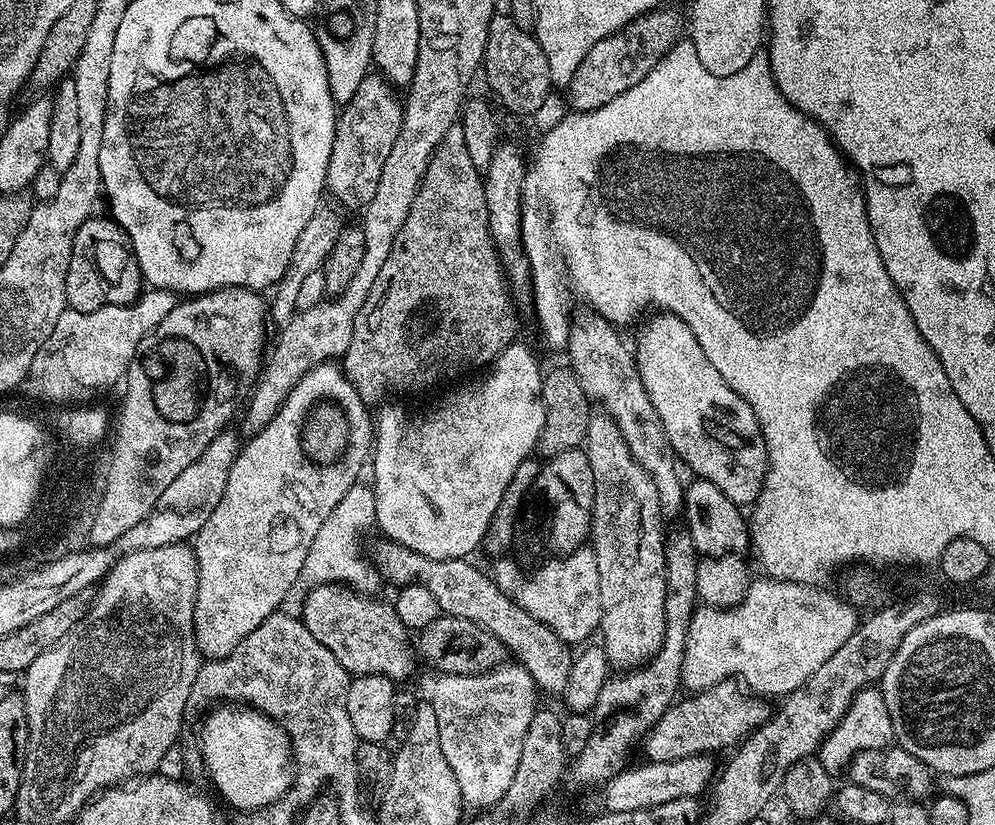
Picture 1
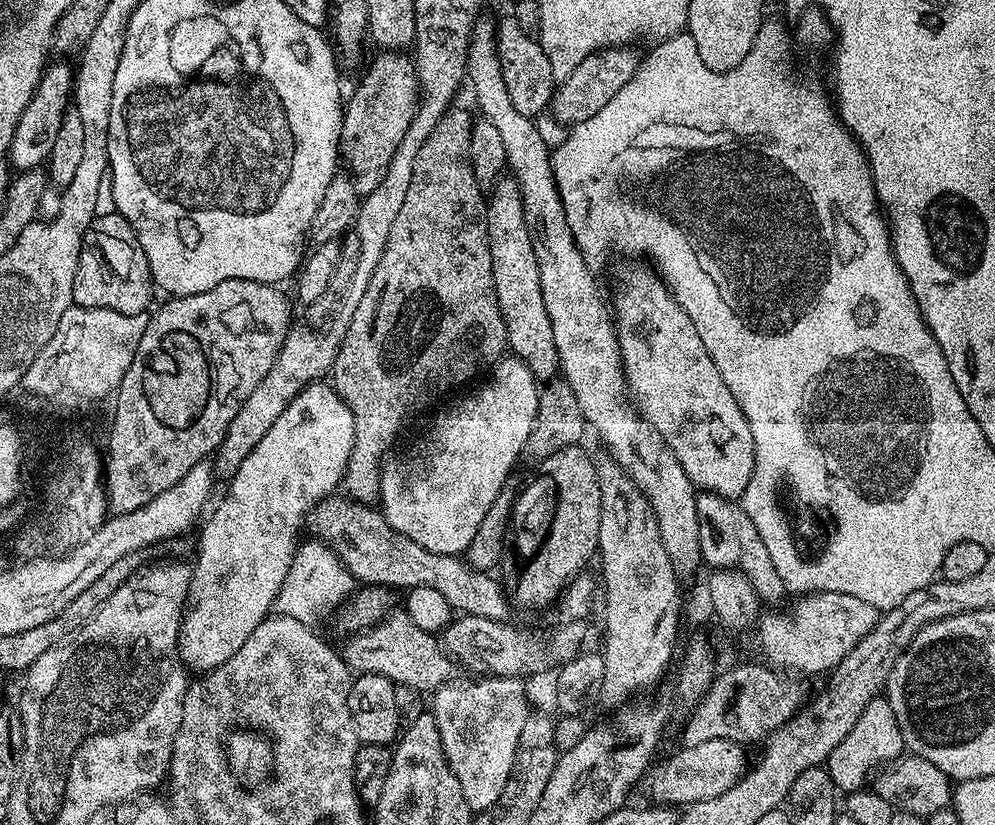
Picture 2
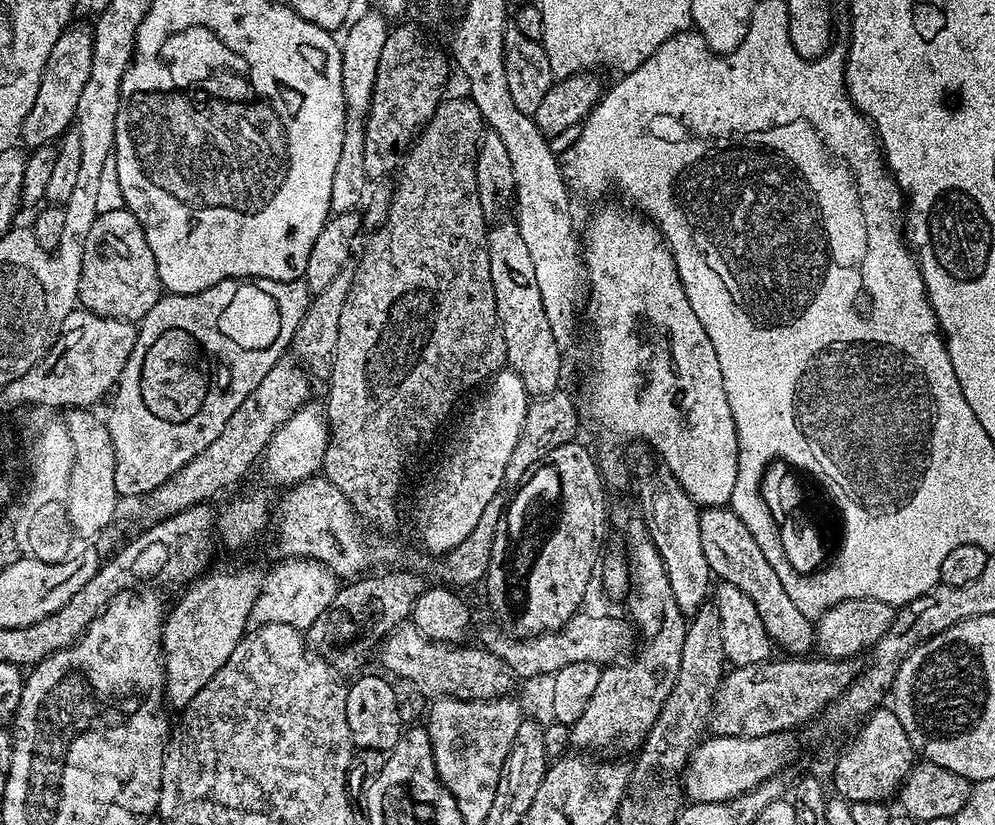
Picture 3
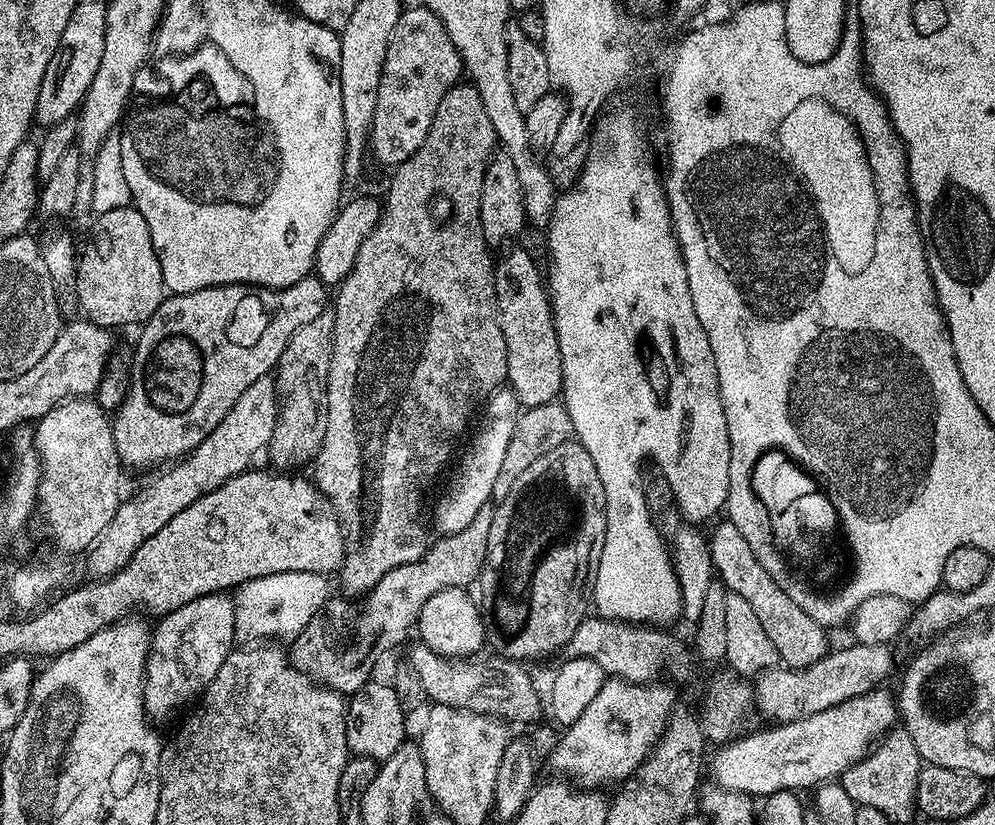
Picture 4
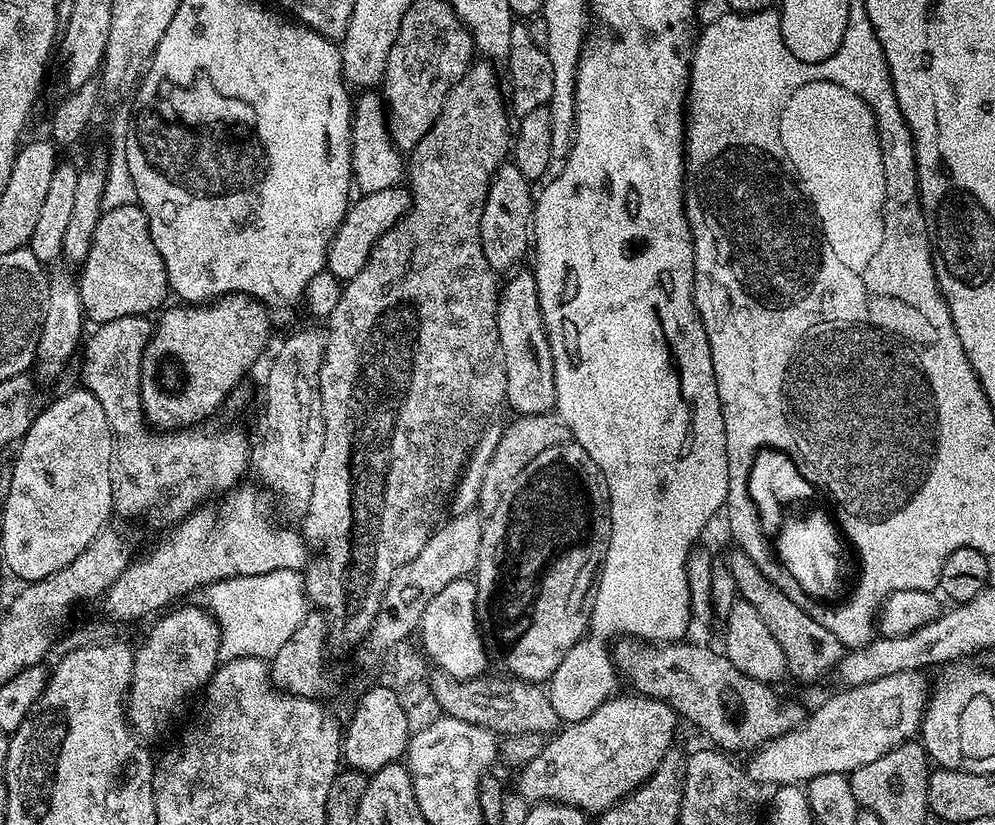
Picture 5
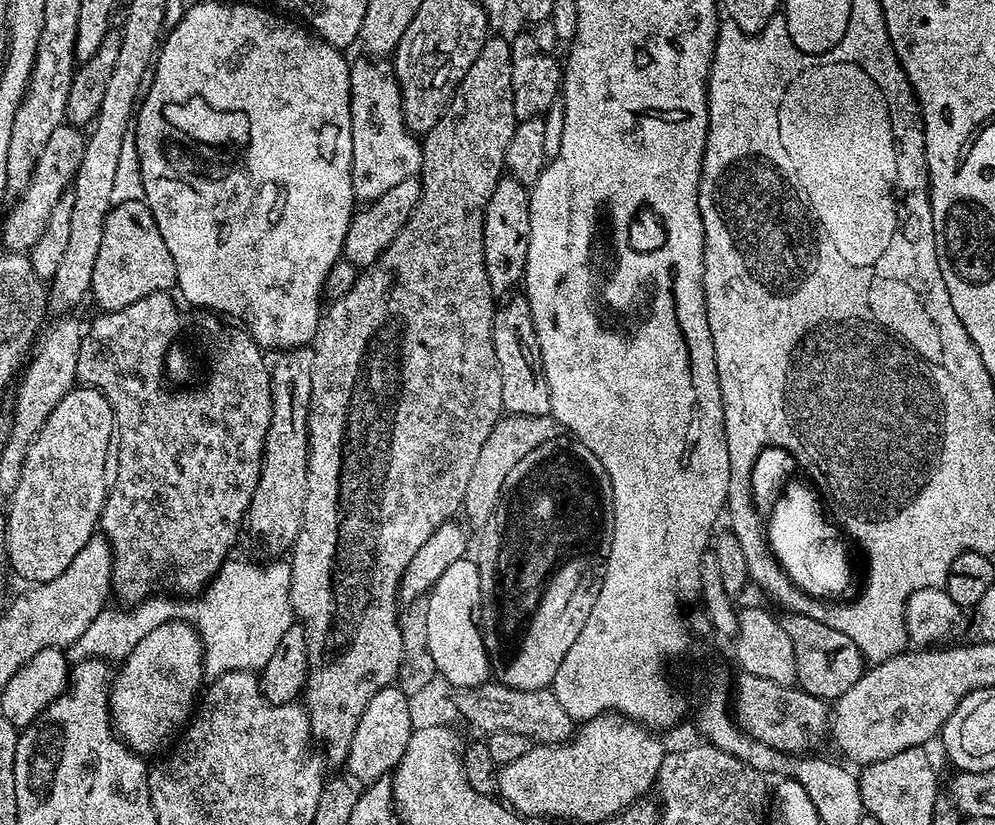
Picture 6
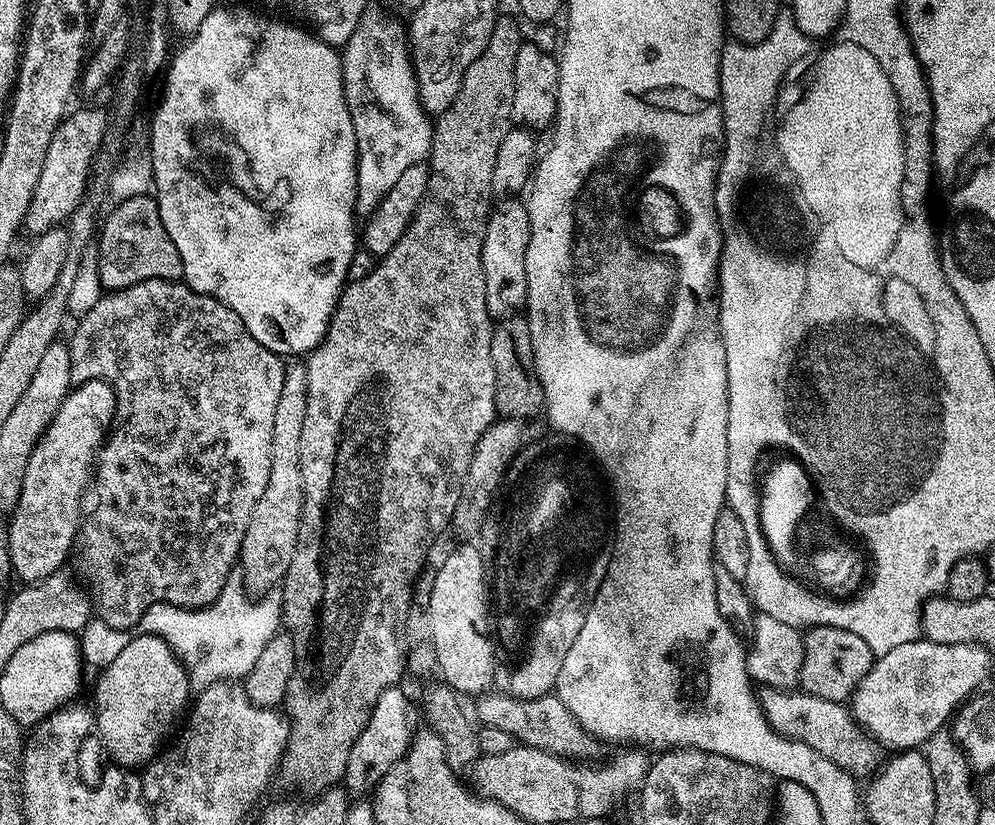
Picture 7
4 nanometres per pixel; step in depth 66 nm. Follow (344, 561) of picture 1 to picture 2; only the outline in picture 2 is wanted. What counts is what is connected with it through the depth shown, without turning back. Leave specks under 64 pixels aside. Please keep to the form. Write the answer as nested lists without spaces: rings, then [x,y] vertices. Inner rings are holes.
[[[308,538],[296,549],[296,557],[286,574],[286,582],[282,582],[282,590],[276,596],[274,608],[281,616],[298,618],[298,622],[315,625],[323,612],[335,613],[352,595],[357,584],[357,580],[323,540]]]

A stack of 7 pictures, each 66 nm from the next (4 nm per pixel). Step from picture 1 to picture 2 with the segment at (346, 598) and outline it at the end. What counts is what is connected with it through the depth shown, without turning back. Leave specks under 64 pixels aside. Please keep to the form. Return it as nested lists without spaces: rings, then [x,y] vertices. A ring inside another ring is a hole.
[[[393,610],[380,623],[351,637],[348,649],[342,655],[349,668],[356,674],[378,674],[390,678],[392,683],[405,684],[421,694],[435,693],[437,688],[449,683],[448,671],[454,668],[453,661],[440,647],[437,637],[424,632],[422,626],[410,622],[410,614]]]

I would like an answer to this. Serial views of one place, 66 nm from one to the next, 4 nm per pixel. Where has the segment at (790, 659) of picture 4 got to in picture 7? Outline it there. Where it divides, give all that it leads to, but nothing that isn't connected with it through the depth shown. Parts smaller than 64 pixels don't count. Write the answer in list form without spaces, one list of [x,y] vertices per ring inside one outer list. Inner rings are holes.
[[[834,626],[809,628],[803,633],[803,638],[804,657],[799,687],[818,698],[851,701],[856,694],[856,687],[873,666],[874,657],[870,646],[866,646],[858,634],[850,634],[850,630],[838,630]]]

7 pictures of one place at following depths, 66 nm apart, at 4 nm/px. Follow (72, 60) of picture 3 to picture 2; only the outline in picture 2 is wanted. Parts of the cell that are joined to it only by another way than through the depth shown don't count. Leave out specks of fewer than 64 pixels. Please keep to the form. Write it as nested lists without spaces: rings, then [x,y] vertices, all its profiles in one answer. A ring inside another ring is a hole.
[[[49,63],[40,73],[38,86],[26,110],[22,110],[22,118],[18,118],[18,126],[14,130],[14,138],[8,147],[6,159],[13,169],[20,172],[41,167],[47,161],[50,150],[54,147],[54,138],[62,126],[62,118],[70,111],[70,105],[73,103],[74,68],[71,63],[60,63],[64,64]]]

